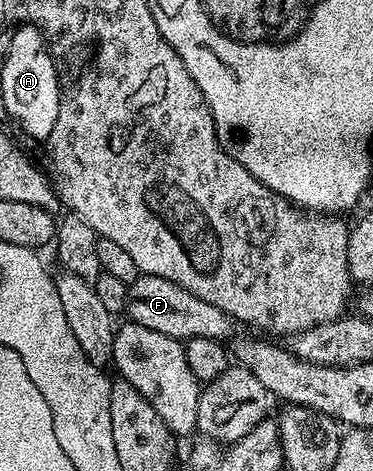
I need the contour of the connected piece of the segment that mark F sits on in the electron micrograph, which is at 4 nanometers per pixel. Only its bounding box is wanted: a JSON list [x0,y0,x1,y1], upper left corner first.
[125,274,232,342]

